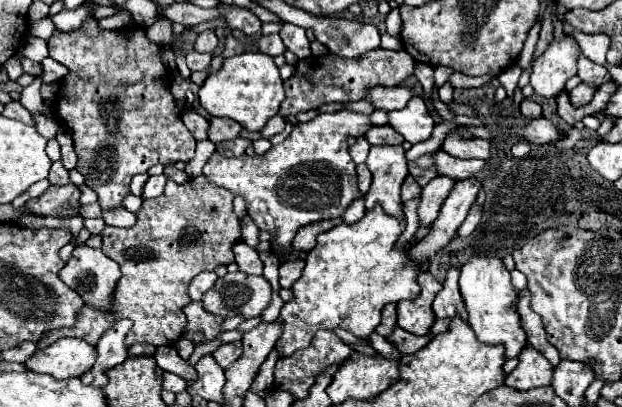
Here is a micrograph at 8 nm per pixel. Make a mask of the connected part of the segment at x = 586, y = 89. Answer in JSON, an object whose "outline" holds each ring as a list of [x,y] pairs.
{"outline":[[[578,84],[572,92],[570,92],[571,104],[574,107],[581,107],[588,104],[596,92],[594,86],[588,86],[588,84]]]}

